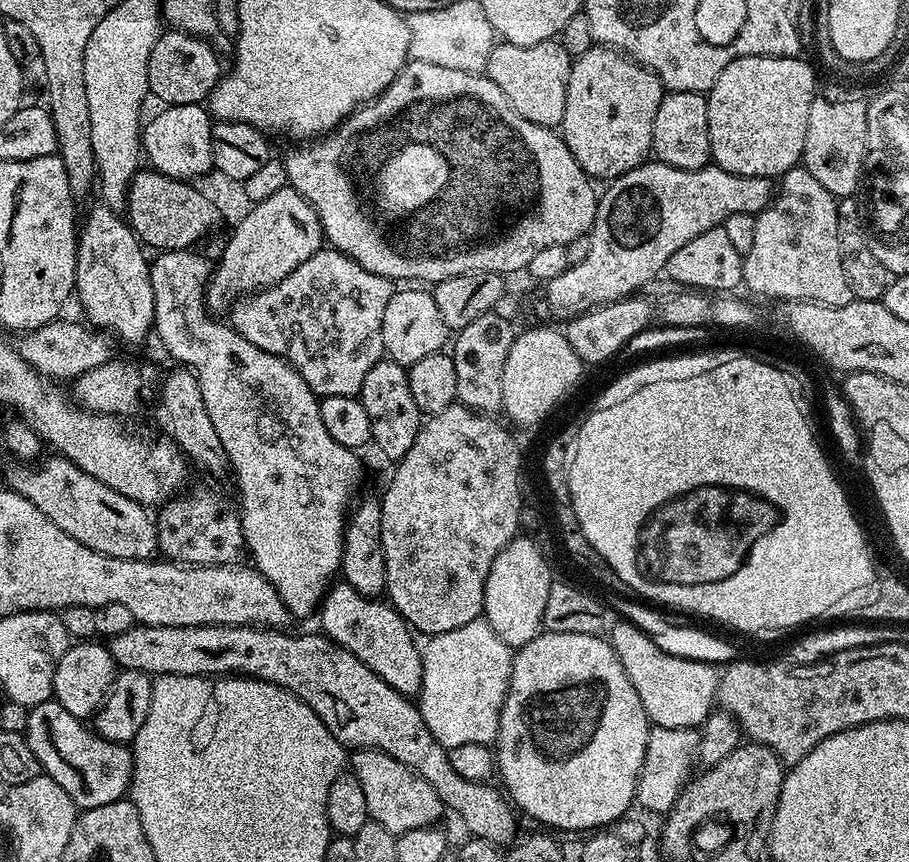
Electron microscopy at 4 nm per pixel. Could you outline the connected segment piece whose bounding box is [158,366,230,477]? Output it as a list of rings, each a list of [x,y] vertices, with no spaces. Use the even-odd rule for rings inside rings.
[[[176,366],[176,369],[173,370],[172,373],[169,374],[168,377],[163,377],[162,383],[158,388],[158,400],[160,396],[160,404],[164,407],[164,416],[168,419],[168,428],[167,431],[170,433],[173,440],[176,441],[178,447],[180,447],[181,452],[184,453],[185,457],[188,457],[194,464],[195,462],[202,468],[209,468],[210,471],[213,472],[216,476],[228,476],[230,469],[228,467],[228,455],[226,454],[226,450],[222,450],[222,442],[218,442],[218,434],[214,430],[214,422],[210,422],[210,414],[206,414],[206,402],[202,402],[202,390],[198,386],[198,378],[196,377],[195,371],[191,367],[188,366]]]

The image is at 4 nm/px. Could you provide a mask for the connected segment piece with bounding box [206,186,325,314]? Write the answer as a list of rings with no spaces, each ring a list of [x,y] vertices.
[[[291,186],[275,191],[264,201],[253,203],[246,218],[238,222],[231,232],[232,237],[220,261],[215,261],[212,279],[206,289],[206,304],[216,314],[227,313],[237,294],[251,294],[282,282],[286,274],[298,270],[298,266],[320,251],[325,243],[324,231],[314,206],[310,206],[306,197]]]

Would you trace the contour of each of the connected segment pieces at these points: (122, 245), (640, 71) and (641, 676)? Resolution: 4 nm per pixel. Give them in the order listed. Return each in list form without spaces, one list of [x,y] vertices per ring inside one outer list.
[[[96,202],[79,225],[74,296],[77,301],[80,299],[83,319],[93,329],[103,330],[117,341],[125,340],[128,344],[142,343],[154,328],[152,270],[149,257],[144,257],[143,251],[127,219],[109,204]]]
[[[593,46],[573,59],[566,114],[558,128],[570,154],[589,178],[611,182],[649,159],[654,117],[665,91],[652,71],[614,48]]]
[[[623,618],[617,621],[610,628],[610,643],[634,690],[638,690],[638,698],[642,698],[649,721],[667,728],[699,729],[716,704],[716,688],[720,685],[717,665],[668,654],[631,621]]]

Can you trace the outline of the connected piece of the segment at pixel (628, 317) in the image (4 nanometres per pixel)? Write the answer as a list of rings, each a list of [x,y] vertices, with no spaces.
[[[640,294],[624,297],[623,300],[613,300],[610,304],[602,304],[589,308],[587,312],[572,317],[563,325],[564,337],[574,346],[574,354],[584,361],[585,365],[604,364],[611,356],[623,353],[627,349],[630,338],[634,338],[654,320],[654,304],[651,299]]]

